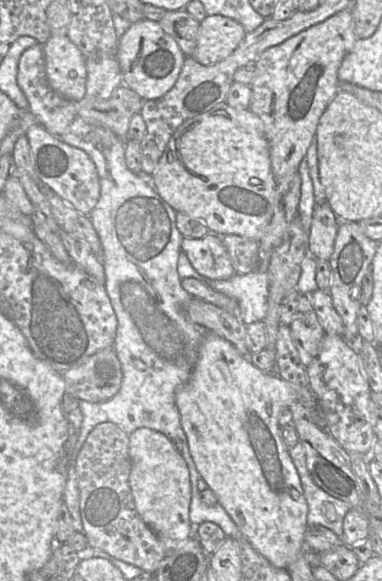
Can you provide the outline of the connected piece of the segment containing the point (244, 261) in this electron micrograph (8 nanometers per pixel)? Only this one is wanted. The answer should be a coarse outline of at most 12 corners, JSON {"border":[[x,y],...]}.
{"border":[[236,234],[221,240],[236,273],[257,269],[259,241]]}

